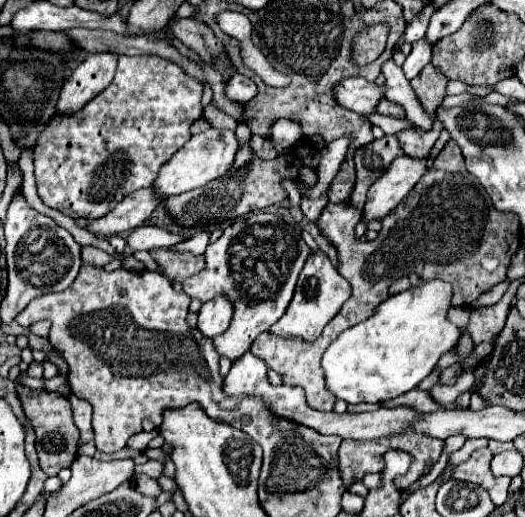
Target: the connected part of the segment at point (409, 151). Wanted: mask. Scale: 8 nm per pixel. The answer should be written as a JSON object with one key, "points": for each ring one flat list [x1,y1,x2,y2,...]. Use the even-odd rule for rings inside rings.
{"points":[[434,123,434,129,428,133,418,133,416,129,408,129,408,131,400,131,398,139,406,155,414,159,424,159,430,155,430,149,434,147,438,135,440,135,440,123]]}

